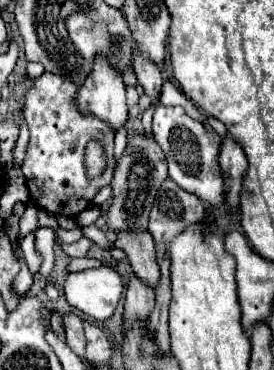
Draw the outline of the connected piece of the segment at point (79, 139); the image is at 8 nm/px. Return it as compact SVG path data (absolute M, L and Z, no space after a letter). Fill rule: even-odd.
M44 71L38 77L36 85L26 93L24 101L24 119L30 129L30 143L22 165L26 187L34 203L54 215L66 217L76 217L80 211L88 209L92 205L94 195L104 185L110 185L114 173L114 133L108 133L108 129L104 129L104 125L100 125L100 121L96 121L94 117L80 117L80 113L76 113L76 109L68 105L76 89L78 85L64 81L64 77ZM90 141L100 143L106 155L106 169L94 179L88 177L88 169L84 163L86 145Z

